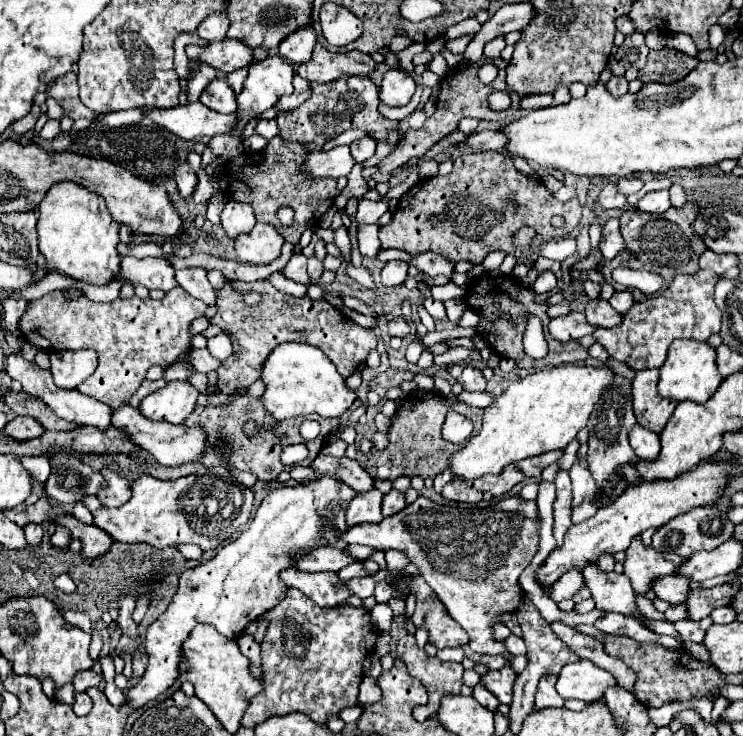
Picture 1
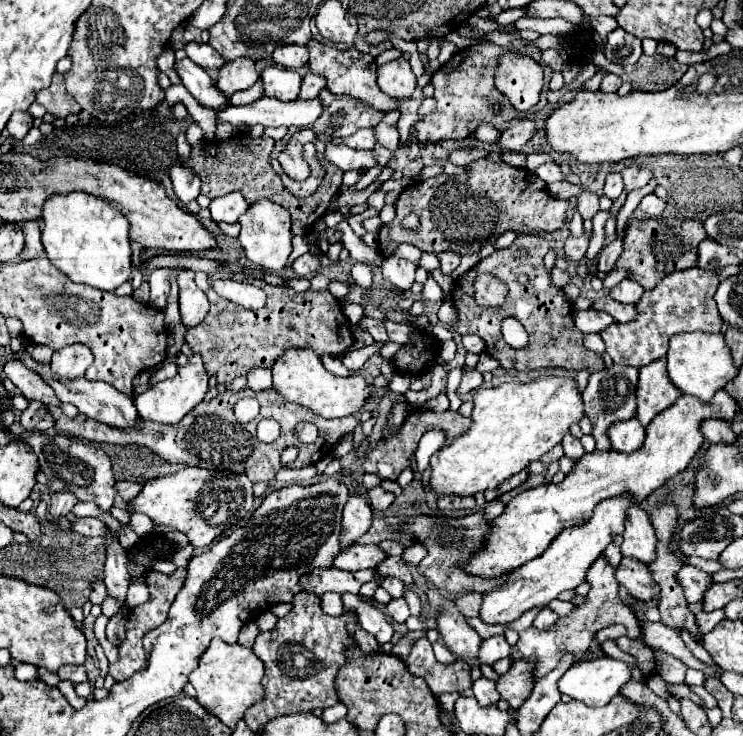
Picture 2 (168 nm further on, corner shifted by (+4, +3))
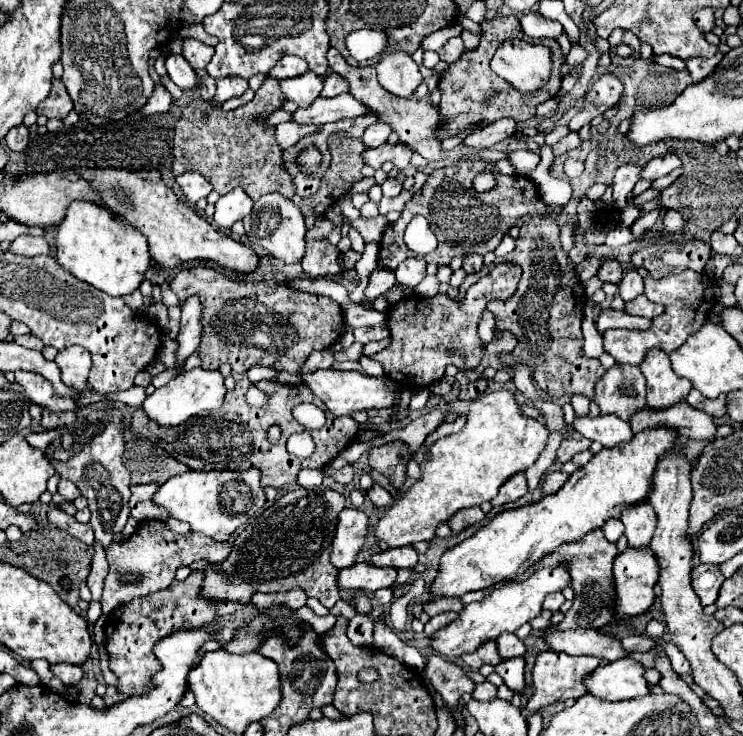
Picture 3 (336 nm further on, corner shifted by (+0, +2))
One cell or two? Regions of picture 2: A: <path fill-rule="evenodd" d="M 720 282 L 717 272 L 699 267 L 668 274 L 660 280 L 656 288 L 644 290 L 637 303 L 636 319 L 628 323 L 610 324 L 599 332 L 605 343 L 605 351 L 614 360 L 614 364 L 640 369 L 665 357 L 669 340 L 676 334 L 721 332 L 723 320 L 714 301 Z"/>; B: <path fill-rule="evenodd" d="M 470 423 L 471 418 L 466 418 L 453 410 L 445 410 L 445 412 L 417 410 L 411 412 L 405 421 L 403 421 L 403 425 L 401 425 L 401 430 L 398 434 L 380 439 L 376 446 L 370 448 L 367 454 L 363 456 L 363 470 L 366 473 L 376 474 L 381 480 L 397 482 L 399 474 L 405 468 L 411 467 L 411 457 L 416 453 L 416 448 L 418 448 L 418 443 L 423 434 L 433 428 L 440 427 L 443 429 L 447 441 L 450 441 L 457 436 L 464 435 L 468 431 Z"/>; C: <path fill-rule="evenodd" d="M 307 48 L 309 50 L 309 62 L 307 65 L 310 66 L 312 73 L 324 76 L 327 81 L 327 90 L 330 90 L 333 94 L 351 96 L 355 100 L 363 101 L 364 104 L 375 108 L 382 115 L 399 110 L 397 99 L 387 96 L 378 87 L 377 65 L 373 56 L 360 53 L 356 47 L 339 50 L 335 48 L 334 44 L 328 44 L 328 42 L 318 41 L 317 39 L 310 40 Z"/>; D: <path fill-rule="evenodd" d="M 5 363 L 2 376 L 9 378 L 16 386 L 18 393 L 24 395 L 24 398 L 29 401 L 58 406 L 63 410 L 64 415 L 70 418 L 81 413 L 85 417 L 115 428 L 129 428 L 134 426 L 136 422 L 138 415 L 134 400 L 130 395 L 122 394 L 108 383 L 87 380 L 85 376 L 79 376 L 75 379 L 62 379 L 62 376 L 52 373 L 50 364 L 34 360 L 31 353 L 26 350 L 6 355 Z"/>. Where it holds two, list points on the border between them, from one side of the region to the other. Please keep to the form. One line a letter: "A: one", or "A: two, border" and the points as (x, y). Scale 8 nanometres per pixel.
A: one
B: one
C: one
D: two, border (6, 361), (13, 358), (21, 361), (47, 384), (57, 399), (71, 403), (79, 412)

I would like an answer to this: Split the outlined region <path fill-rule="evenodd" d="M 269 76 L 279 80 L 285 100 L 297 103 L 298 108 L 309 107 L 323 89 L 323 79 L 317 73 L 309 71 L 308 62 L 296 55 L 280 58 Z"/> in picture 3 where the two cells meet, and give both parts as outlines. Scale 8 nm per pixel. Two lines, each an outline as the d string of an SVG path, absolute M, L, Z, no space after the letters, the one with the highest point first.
M284 55L275 67L271 69L269 76L275 77L276 80L287 79L290 77L299 77L308 72L309 65L307 61L296 55Z
M312 71L303 73L299 77L290 77L279 80L280 90L285 100L298 104L298 108L311 105L323 89L323 79Z

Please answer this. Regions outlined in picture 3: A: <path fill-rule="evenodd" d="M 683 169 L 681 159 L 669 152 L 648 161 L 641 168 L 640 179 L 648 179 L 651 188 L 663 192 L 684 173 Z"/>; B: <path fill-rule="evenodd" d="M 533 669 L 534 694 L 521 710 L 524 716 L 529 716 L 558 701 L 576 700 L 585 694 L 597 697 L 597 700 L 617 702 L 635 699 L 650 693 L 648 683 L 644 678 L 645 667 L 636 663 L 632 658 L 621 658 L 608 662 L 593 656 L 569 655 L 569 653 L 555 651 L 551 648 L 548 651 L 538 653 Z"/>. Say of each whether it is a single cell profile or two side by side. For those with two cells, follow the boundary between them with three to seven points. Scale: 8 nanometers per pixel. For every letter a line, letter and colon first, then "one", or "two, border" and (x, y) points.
A: two, border (681, 166), (670, 170), (651, 182)
B: two, border (608, 663), (598, 665), (582, 678), (587, 693)

